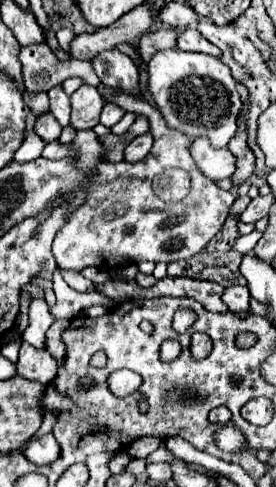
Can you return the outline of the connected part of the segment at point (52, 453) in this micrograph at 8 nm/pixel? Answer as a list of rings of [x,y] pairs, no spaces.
[[[46,434],[34,442],[28,444],[26,448],[26,458],[30,462],[34,462],[36,466],[48,466],[52,462],[56,462],[56,458],[60,458],[60,444],[56,442],[56,438],[52,434]]]

